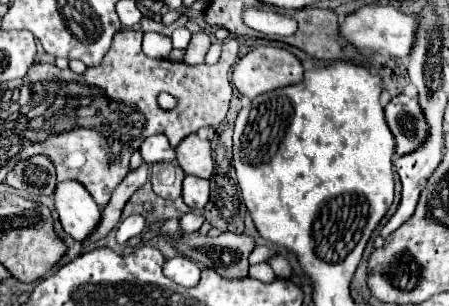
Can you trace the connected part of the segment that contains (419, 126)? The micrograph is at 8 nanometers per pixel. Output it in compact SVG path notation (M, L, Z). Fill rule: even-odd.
M404 94L394 96L386 104L386 122L396 140L396 154L406 156L428 138L428 122L416 98L408 98Z

